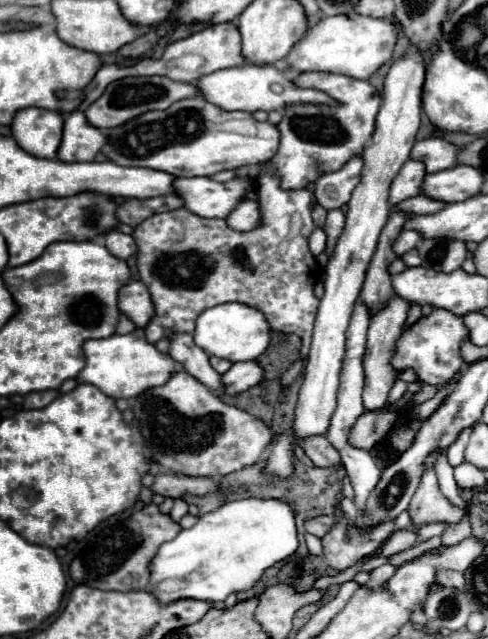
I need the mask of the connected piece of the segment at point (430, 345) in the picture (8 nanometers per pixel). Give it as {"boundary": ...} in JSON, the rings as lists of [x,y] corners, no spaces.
{"boundary":[[[435,308],[429,316],[419,318],[413,326],[401,332],[399,340],[395,342],[391,366],[397,372],[411,368],[421,382],[431,386],[443,386],[449,380],[453,380],[455,374],[463,370],[463,366],[467,366],[467,362],[461,356],[461,344],[467,340],[469,340],[469,328],[465,326],[463,318],[455,316],[449,310]]]}

